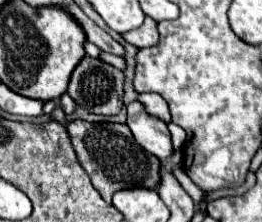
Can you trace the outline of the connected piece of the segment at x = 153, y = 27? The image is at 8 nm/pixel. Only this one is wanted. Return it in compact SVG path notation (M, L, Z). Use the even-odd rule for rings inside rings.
M145 17L145 23L123 35L127 43L133 43L137 47L153 47L159 43L159 31L157 31L157 21L153 21L151 17Z

